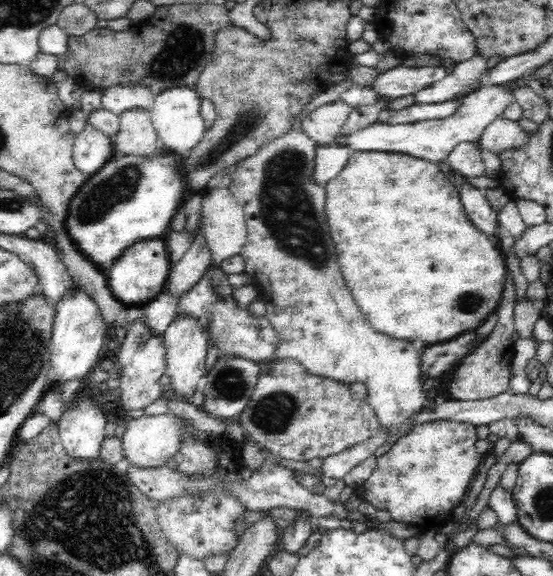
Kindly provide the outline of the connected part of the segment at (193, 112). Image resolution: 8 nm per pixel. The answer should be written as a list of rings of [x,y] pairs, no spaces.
[[[178,85],[175,88],[164,89],[155,96],[154,107],[151,109],[151,122],[156,130],[159,147],[184,159],[197,145],[204,135],[204,122],[201,116],[201,99],[193,86]]]

